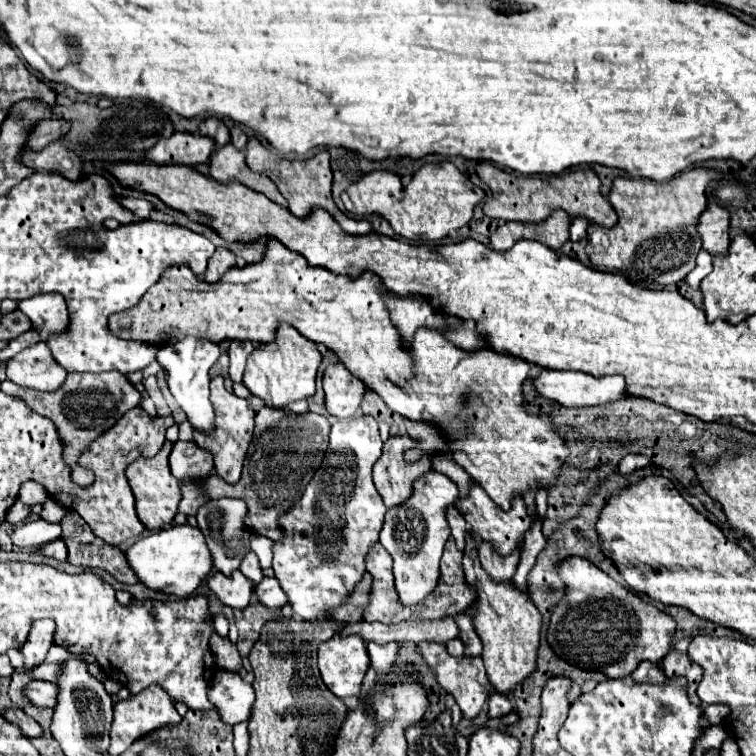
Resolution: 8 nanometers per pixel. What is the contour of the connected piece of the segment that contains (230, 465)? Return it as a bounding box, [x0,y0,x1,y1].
[194,377,256,485]

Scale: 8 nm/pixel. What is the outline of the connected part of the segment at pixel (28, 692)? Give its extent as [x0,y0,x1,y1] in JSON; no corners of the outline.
[24,681,56,707]

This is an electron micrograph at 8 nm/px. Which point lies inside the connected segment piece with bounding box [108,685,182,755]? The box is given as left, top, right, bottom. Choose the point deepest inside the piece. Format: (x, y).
(139, 714)

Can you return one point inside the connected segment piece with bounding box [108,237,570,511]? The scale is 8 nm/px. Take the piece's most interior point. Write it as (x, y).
(476, 398)

